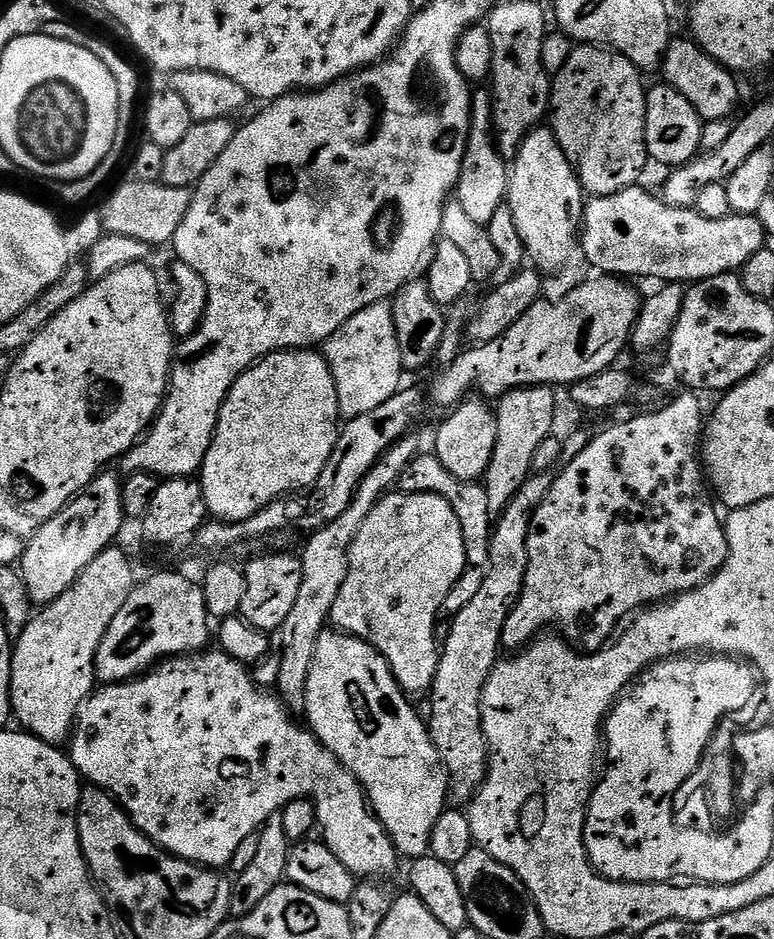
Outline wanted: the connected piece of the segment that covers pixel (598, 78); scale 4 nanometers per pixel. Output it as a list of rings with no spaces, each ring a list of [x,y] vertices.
[[[576,46],[573,47],[570,54],[570,62],[566,62],[566,66],[562,66],[560,72],[555,73],[552,81],[552,102],[550,105],[550,127],[554,135],[558,138],[558,142],[562,146],[562,150],[566,154],[566,158],[571,162],[573,170],[576,171],[576,177],[580,179],[580,186],[584,189],[589,197],[593,196],[613,196],[627,188],[635,188],[641,183],[640,180],[644,176],[644,167],[650,164],[648,147],[644,141],[644,127],[646,126],[646,84],[643,84],[642,73],[640,69],[634,67],[629,60],[621,56],[618,52],[613,52],[603,46]]]

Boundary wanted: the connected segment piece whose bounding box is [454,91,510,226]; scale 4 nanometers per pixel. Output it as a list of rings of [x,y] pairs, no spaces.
[[[477,91],[472,98],[472,125],[468,131],[468,145],[462,158],[462,170],[456,183],[455,203],[466,210],[471,221],[487,226],[498,208],[508,198],[509,165],[496,147],[492,127],[492,97],[487,91]]]

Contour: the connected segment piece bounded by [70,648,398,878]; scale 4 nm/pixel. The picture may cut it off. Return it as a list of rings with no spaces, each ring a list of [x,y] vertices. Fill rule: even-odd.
[[[212,648],[202,653],[165,659],[134,680],[97,687],[80,710],[74,735],[70,740],[70,745],[72,744],[70,755],[72,764],[81,777],[89,785],[101,788],[113,797],[145,836],[159,844],[165,852],[170,852],[179,859],[189,860],[191,864],[199,864],[213,870],[227,869],[239,844],[246,842],[246,838],[257,835],[264,827],[264,823],[283,810],[289,802],[307,798],[316,805],[316,819],[319,831],[324,831],[322,833],[324,843],[330,850],[334,850],[334,854],[338,854],[338,859],[342,861],[342,866],[346,866],[346,870],[350,870],[357,878],[380,878],[378,876],[390,875],[396,868],[396,860],[398,861],[397,850],[392,844],[388,831],[372,811],[364,789],[360,787],[355,774],[303,723],[295,724],[288,715],[290,715],[290,709],[283,699],[253,683],[253,673],[245,665],[232,659],[221,649]]]

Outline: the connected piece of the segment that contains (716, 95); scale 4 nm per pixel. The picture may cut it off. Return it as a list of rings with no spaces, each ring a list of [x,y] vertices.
[[[673,39],[664,55],[663,72],[663,79],[671,88],[678,90],[682,98],[690,102],[690,106],[694,106],[701,121],[727,120],[733,115],[731,112],[735,110],[736,103],[740,100],[740,88],[736,85],[737,77],[714,58],[710,58],[710,54],[701,50],[695,40]]]

